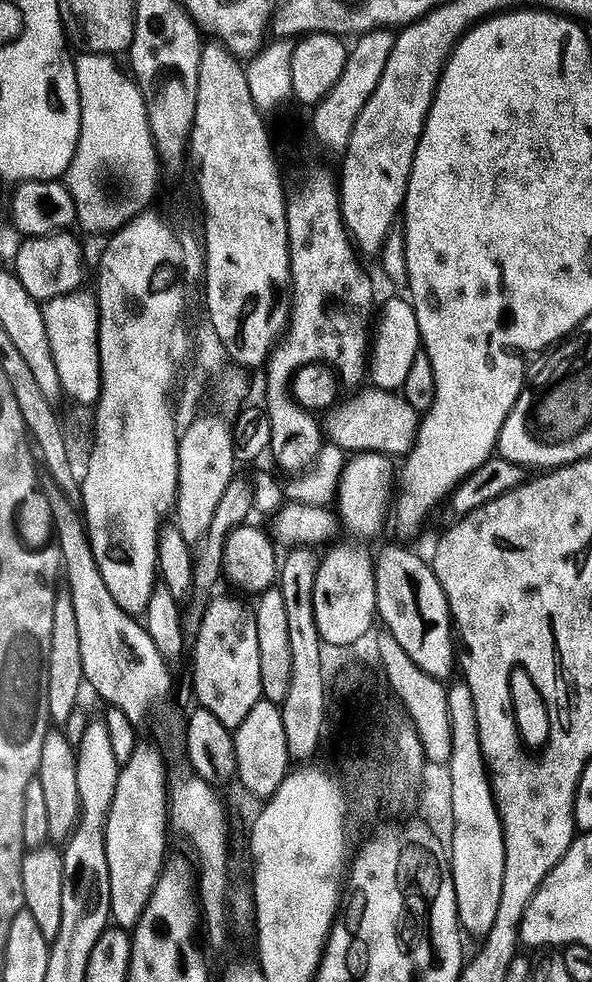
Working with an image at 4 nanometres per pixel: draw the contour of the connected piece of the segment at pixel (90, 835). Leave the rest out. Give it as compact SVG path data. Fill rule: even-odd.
M99 718L87 726L81 742L78 742L76 753L76 776L82 809L79 823L64 850L65 869L70 872L92 870L96 877L103 879L109 868L105 850L105 828L122 769L105 719Z

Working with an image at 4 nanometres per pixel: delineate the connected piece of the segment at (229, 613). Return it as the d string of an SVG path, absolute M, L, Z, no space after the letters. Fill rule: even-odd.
M216 600L209 608L203 613L203 616L208 619L208 628L200 628L204 631L204 640L195 641L194 648L200 652L200 688L204 688L204 700L208 700L208 710L212 711L220 720L224 727L237 730L246 722L246 718L250 716L250 712L254 710L260 700L264 699L263 688L263 670L262 670L262 654L259 653L259 638L258 638L258 626L256 625L255 615L249 614L246 609L240 608L240 604L236 600Z

